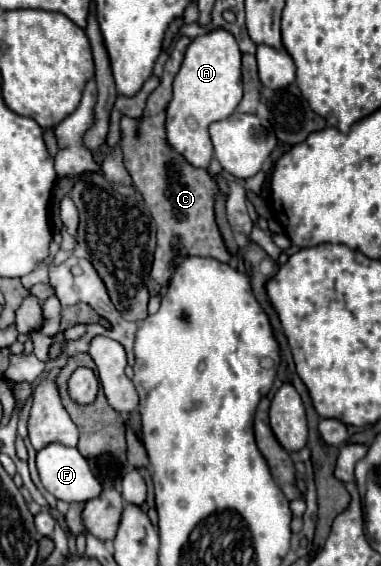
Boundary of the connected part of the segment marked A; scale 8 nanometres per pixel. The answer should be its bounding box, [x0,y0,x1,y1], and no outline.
[168,29,242,167]

